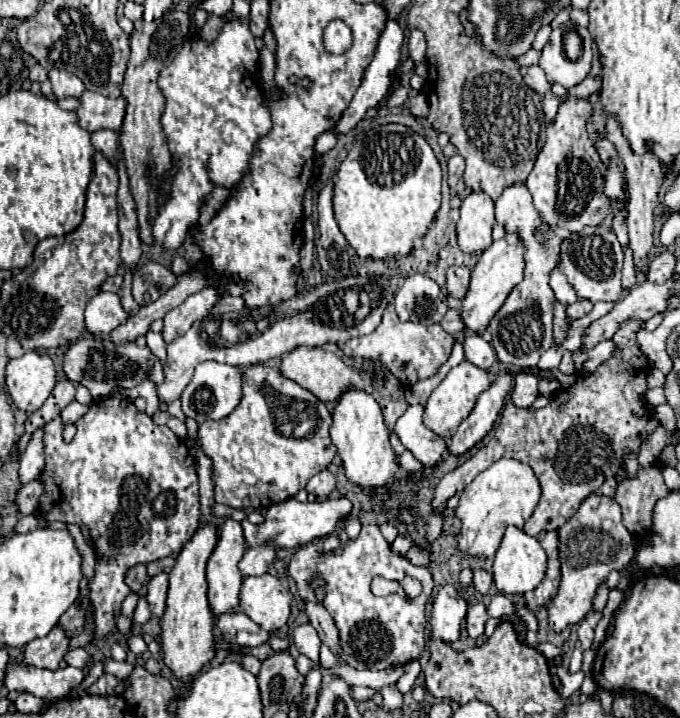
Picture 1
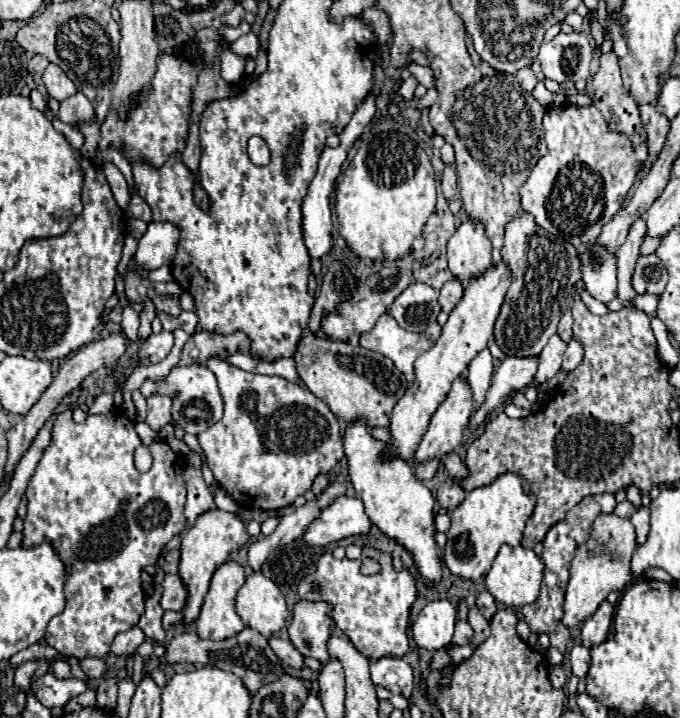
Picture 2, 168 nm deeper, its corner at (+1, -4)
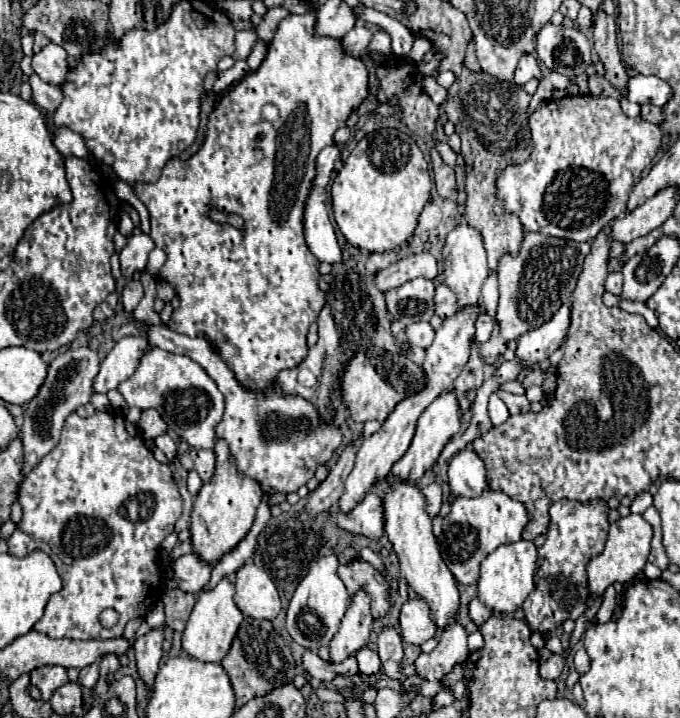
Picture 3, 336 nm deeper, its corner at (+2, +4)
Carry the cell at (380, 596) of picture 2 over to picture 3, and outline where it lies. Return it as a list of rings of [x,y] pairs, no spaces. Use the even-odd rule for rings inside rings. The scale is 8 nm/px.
[[[357,558],[349,564],[339,564],[337,576],[341,576],[349,598],[357,594],[357,588],[365,588],[371,598],[371,612],[375,622],[383,622],[393,606],[391,598],[391,578],[381,570],[373,568],[373,564]]]

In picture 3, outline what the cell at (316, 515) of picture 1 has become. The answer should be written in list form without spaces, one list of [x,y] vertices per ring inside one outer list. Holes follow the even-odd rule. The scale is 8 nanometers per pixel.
[[[369,490],[365,498],[347,514],[341,510],[335,510],[333,520],[339,528],[353,532],[353,534],[363,534],[367,538],[381,538],[383,536],[383,508],[381,508],[381,498],[377,490]]]

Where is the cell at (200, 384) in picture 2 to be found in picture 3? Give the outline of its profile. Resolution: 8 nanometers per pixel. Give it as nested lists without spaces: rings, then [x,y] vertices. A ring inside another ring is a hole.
[[[153,348],[141,358],[135,374],[129,380],[121,382],[117,390],[129,406],[137,406],[141,410],[155,408],[163,416],[167,426],[177,436],[187,440],[191,448],[213,450],[215,426],[223,416],[225,400],[211,376],[191,358]]]

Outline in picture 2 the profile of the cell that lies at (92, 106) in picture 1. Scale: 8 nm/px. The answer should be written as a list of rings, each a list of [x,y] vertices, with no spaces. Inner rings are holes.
[[[78,92],[78,94],[74,94],[74,96],[60,102],[58,118],[66,124],[92,120],[94,118],[94,108],[92,108],[90,100],[86,100],[86,96],[82,92]]]

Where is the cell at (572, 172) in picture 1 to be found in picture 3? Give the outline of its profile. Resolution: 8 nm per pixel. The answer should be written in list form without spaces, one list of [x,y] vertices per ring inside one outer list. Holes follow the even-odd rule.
[[[565,96],[549,100],[529,116],[529,128],[535,150],[525,164],[507,166],[499,172],[497,196],[505,202],[505,212],[519,216],[525,230],[575,242],[593,240],[603,226],[625,212],[629,192],[639,174],[651,164],[663,136],[659,126],[645,122],[641,116],[625,116],[619,100],[605,96]]]

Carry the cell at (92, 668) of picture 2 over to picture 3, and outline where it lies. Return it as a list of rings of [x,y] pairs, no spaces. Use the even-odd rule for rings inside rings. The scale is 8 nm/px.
[[[105,654],[105,656],[99,660],[99,674],[101,674],[101,676],[113,674],[117,668],[119,668],[119,658],[117,658],[115,654]]]

